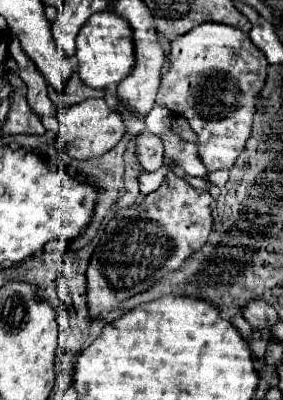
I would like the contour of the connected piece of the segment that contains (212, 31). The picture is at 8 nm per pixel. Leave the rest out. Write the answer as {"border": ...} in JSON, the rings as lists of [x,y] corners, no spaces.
{"border":[[[205,22],[201,26],[195,26],[189,34],[183,34],[181,38],[171,42],[169,48],[169,70],[163,76],[157,104],[169,108],[173,114],[183,116],[193,132],[197,134],[197,148],[199,158],[207,166],[209,172],[233,168],[239,152],[245,148],[251,128],[253,128],[253,114],[255,114],[255,96],[265,86],[267,78],[267,58],[253,46],[249,36],[241,30],[233,30],[233,26],[221,26],[215,22]]]}

